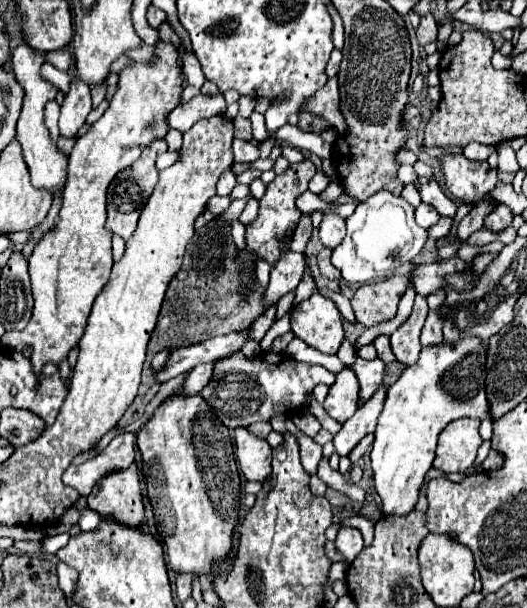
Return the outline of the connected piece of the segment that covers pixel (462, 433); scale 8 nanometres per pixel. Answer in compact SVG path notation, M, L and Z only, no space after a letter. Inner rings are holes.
M461 417L451 421L439 435L435 469L443 473L465 473L477 457L477 449L483 443L479 435L479 419Z

